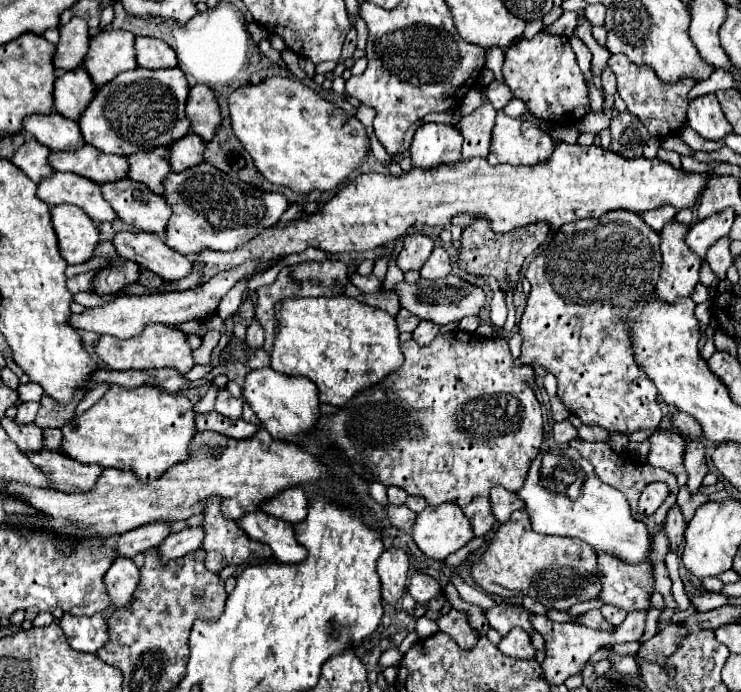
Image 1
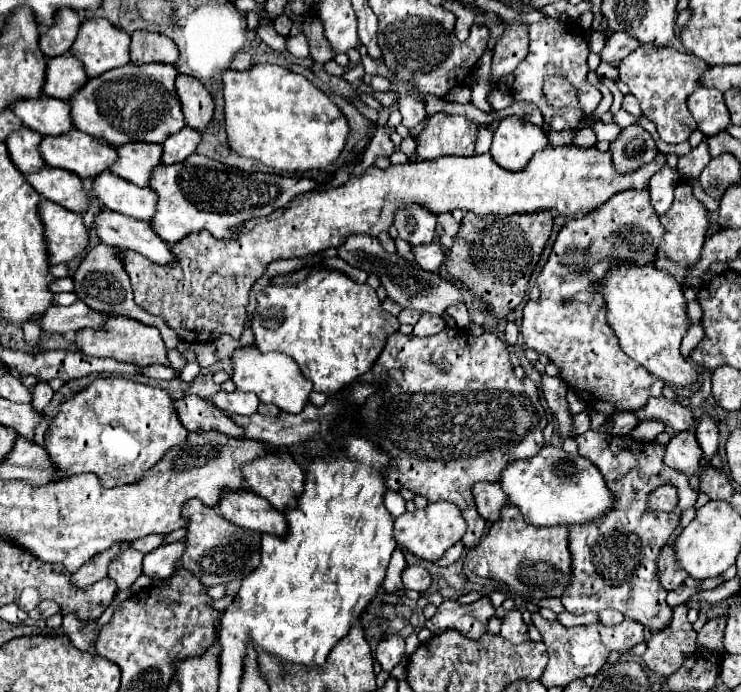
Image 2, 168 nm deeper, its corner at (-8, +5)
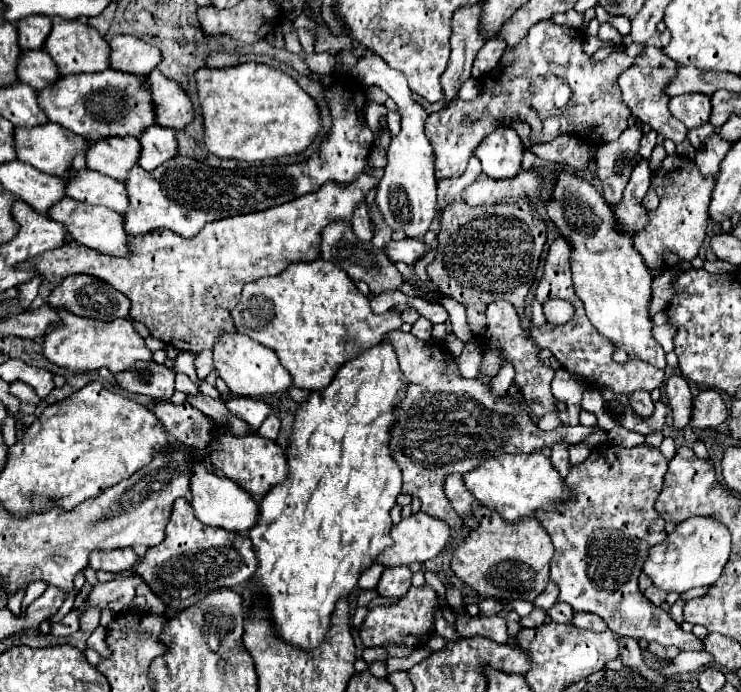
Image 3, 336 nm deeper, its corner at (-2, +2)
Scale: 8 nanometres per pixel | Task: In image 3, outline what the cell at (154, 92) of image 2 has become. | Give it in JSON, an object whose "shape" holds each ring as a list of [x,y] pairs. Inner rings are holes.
{"shape":[[[118,70],[60,76],[54,86],[38,92],[38,104],[50,122],[56,122],[88,140],[128,134],[138,136],[146,126],[156,124],[154,106],[150,106],[150,90],[146,90],[144,78],[118,74]]]}

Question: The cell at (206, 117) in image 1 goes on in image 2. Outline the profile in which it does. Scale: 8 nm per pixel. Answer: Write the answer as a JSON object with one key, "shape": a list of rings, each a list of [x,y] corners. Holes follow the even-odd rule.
{"shape":[[[180,75],[180,79],[176,79],[176,89],[184,107],[186,125],[202,133],[212,123],[214,117],[212,95],[198,79],[192,79],[188,75]]]}

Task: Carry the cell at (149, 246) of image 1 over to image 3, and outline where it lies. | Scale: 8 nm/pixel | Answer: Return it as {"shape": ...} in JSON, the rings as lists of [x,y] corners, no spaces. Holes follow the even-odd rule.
{"shape":[[[64,198],[60,202],[56,202],[54,206],[50,206],[50,212],[48,216],[62,224],[66,228],[66,234],[76,240],[78,244],[86,246],[86,248],[92,248],[92,250],[98,250],[102,254],[108,254],[108,256],[126,256],[126,238],[128,234],[124,232],[124,226],[122,226],[122,218],[118,212],[106,208],[106,206],[92,206],[92,204],[82,204],[78,200],[70,200],[70,198]]]}

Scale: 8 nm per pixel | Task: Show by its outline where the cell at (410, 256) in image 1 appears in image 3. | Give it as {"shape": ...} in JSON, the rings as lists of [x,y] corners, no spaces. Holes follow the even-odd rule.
{"shape":[[[368,50],[364,58],[358,60],[358,64],[352,68],[352,76],[358,78],[358,82],[364,82],[364,86],[370,86],[372,82],[380,86],[398,106],[400,114],[400,134],[392,136],[390,146],[386,150],[388,164],[384,166],[384,176],[378,184],[378,208],[392,230],[404,230],[408,238],[422,238],[430,226],[430,222],[436,216],[436,178],[434,178],[434,150],[424,134],[424,120],[428,114],[420,104],[412,100],[412,92],[406,84],[406,78],[402,72],[390,68],[382,60],[378,60],[378,54]]]}

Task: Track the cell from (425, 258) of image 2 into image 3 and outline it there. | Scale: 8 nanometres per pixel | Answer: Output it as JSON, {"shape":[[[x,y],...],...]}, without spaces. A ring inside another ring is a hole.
{"shape":[[[404,238],[404,240],[390,240],[384,246],[384,252],[390,258],[390,262],[404,262],[412,266],[426,252],[426,248],[422,240]]]}

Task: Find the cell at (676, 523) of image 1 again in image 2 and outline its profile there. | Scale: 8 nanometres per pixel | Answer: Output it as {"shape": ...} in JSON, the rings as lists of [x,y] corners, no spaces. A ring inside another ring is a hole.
{"shape":[[[672,541],[672,543],[666,543],[666,545],[662,547],[660,559],[658,559],[660,579],[662,579],[664,589],[668,589],[668,591],[672,591],[672,589],[680,587],[680,585],[686,581],[686,577],[688,577],[688,573],[686,573],[686,571],[682,571],[682,569],[678,567],[676,557],[674,557],[674,555],[676,555],[676,551],[672,551],[672,549],[674,549],[674,541]]]}

